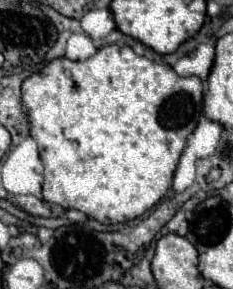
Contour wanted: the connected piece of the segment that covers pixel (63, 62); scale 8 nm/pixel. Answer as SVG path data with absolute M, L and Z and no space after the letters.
M117 44L99 48L97 54L87 60L73 62L65 56L55 58L47 66L43 66L41 72L25 78L21 90L23 90L23 108L29 118L29 132L31 132L31 138L39 146L39 156L43 162L43 200L49 204L59 204L63 208L75 208L75 210L99 220L101 224L119 224L119 222L139 218L167 194L167 190L171 188L171 182L173 182L173 172L175 172L181 152L185 148L185 140L193 132L193 128L197 126L197 120L201 116L201 100L203 100L203 82L197 76L181 78L175 74L175 70L171 66L157 64L153 60L147 60L145 56L137 56L129 46L119 48Z

